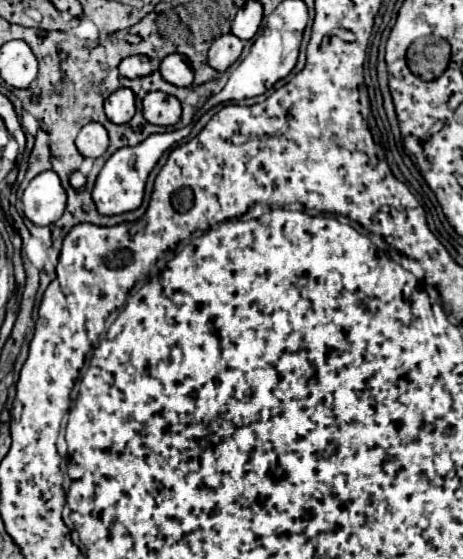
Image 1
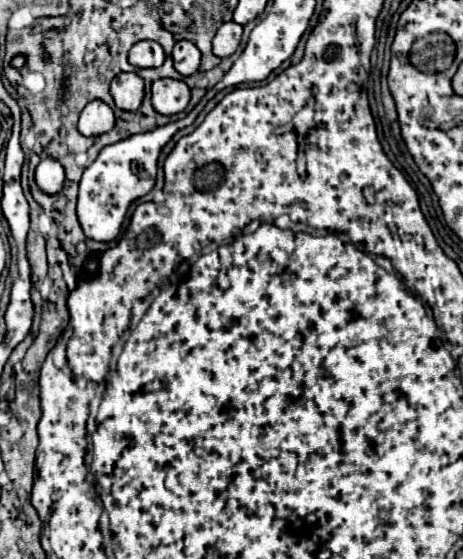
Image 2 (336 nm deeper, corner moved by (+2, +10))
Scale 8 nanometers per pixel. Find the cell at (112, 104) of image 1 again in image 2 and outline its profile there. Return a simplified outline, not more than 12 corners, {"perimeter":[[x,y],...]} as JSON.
{"perimeter":[[118,74],[110,94],[120,110],[138,110],[144,80]]}

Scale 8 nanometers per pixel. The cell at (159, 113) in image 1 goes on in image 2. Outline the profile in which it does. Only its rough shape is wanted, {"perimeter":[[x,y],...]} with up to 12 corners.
{"perimeter":[[160,78],[152,84],[156,112],[172,116],[190,102],[182,80]]}

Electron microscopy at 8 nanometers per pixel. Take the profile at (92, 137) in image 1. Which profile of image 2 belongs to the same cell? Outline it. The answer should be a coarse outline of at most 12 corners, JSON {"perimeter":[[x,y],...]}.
{"perimeter":[[102,100],[80,112],[78,130],[100,136],[114,128],[114,112]]}

